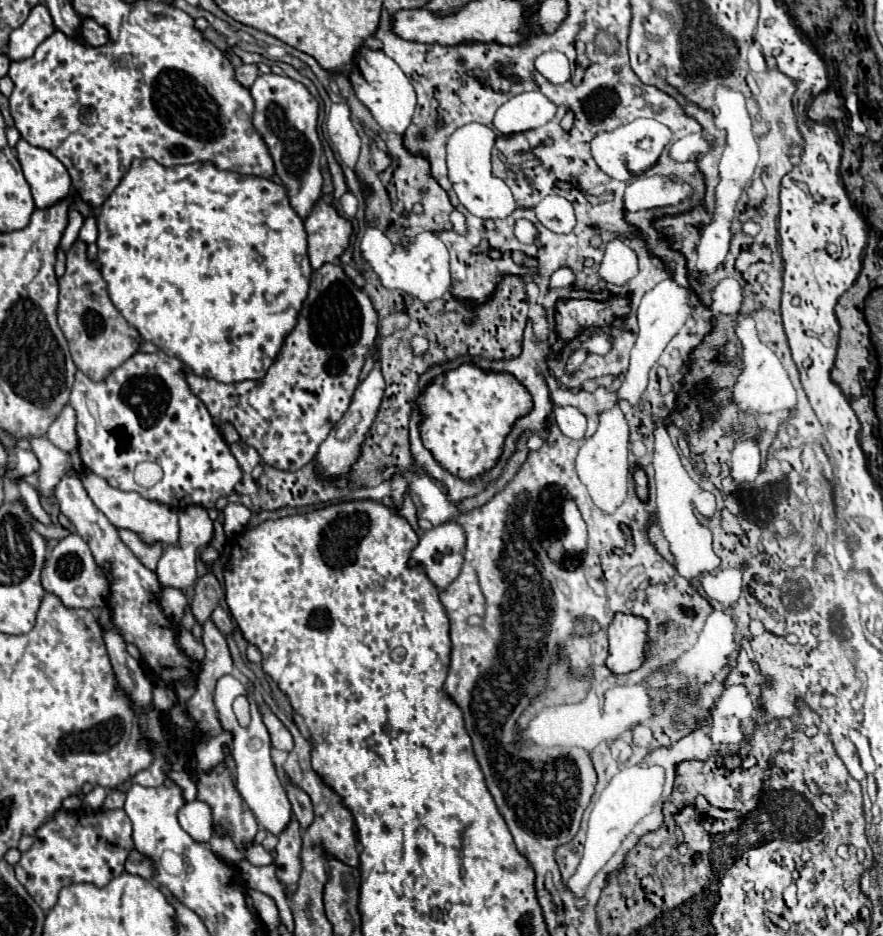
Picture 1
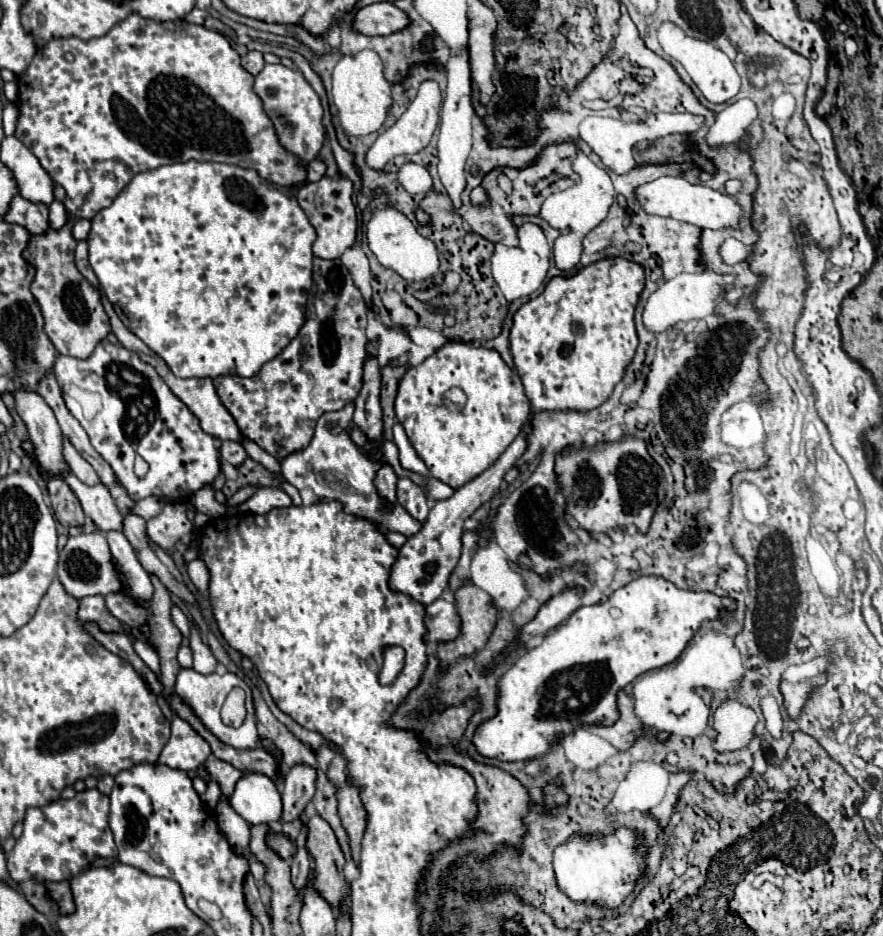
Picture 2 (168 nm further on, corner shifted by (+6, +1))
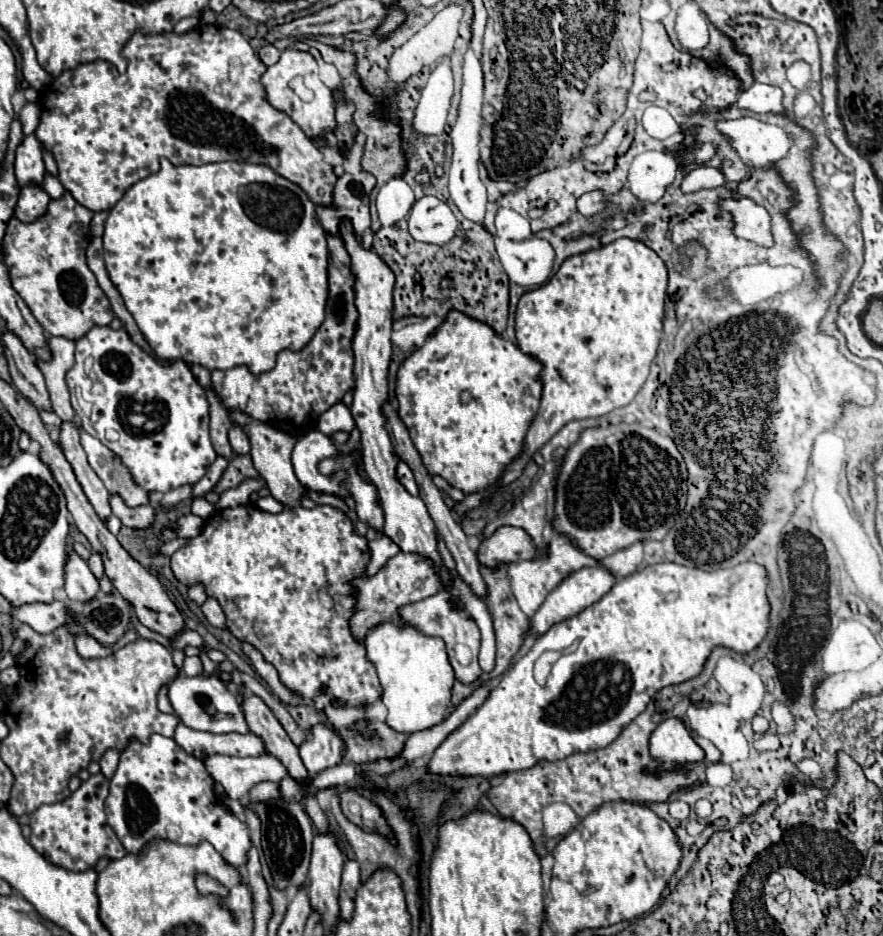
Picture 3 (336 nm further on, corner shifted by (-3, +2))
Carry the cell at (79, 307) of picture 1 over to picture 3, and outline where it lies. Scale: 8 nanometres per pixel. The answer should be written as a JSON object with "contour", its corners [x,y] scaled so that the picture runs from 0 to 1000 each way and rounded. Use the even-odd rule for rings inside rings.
{"contour":[[[74,205],[69,214],[58,214],[51,231],[40,237],[31,239],[12,233],[3,254],[6,282],[10,284],[12,303],[19,314],[24,314],[53,357],[83,365],[94,361],[103,350],[123,348],[128,342],[126,325],[96,280],[96,267],[103,256],[103,233],[105,226]]]}

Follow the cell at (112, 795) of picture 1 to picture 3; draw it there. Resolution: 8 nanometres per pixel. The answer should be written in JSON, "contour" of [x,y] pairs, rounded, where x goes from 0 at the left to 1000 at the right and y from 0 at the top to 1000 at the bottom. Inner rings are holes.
{"contour":[[[121,801],[114,812],[112,812],[112,818],[114,818],[114,825],[119,831],[128,831],[130,823],[133,823],[133,816],[135,816],[135,803],[133,801]]]}

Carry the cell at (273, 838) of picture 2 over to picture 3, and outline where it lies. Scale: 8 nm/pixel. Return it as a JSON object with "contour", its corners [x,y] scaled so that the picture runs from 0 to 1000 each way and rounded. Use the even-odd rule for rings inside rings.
{"contour":[[[296,835],[296,840],[289,840],[282,846],[282,857],[289,865],[289,870],[296,876],[298,887],[298,910],[302,917],[302,923],[307,927],[311,947],[318,951],[332,951],[339,947],[345,947],[348,942],[348,929],[350,929],[350,917],[352,917],[352,900],[357,895],[354,882],[350,872],[345,870],[343,859],[339,857],[323,857],[316,846],[316,838],[311,835]]]}

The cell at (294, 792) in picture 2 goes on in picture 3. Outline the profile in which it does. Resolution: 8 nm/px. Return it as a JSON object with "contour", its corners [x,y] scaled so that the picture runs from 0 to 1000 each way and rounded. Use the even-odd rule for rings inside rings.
{"contour":[[[357,776],[350,784],[350,788],[339,797],[341,812],[350,825],[352,831],[364,827],[370,821],[382,818],[388,810],[388,793],[384,784],[373,776]]]}

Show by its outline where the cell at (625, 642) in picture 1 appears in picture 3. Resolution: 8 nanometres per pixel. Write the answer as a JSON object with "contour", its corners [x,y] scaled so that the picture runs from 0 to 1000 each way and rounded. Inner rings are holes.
{"contour":[[[751,600],[699,620],[678,643],[624,669],[622,675],[606,684],[604,692],[581,709],[556,737],[549,752],[493,801],[486,814],[488,825],[558,831],[563,827],[601,821],[613,812],[626,814],[649,803],[692,795],[708,776],[730,759],[744,737],[787,724],[807,690],[823,690],[839,699],[857,692],[871,669],[866,626],[869,613],[855,600],[841,600],[832,607],[810,611]],[[640,686],[644,688],[640,694],[624,694]],[[610,701],[615,701],[616,707],[624,706],[624,720],[617,733],[608,731],[604,724],[604,709]]]}

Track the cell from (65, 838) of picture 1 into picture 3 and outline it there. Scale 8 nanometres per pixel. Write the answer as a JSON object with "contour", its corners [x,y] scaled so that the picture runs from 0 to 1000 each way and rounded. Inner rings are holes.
{"contour":[[[112,825],[99,835],[92,835],[89,844],[80,848],[74,857],[49,859],[33,872],[35,882],[35,904],[58,923],[74,929],[99,929],[110,923],[112,917],[139,917],[142,906],[130,893],[128,885],[121,880],[119,853],[123,850],[123,833]]]}

